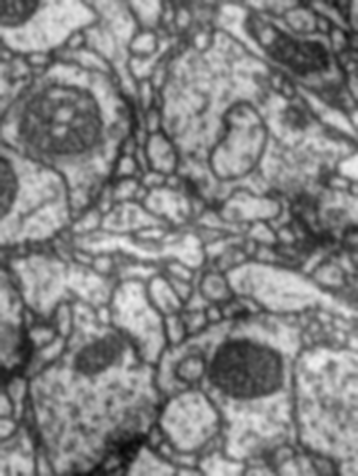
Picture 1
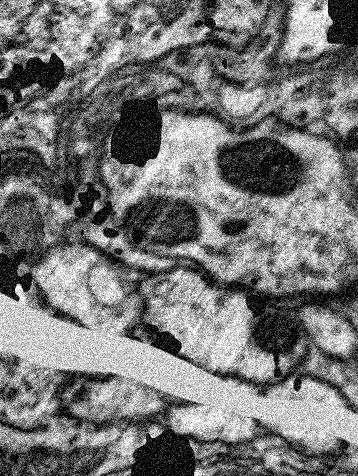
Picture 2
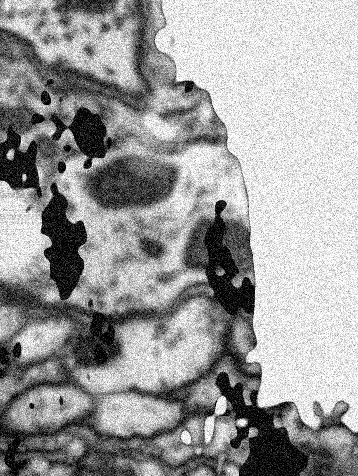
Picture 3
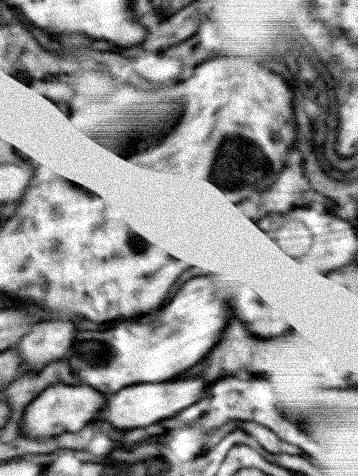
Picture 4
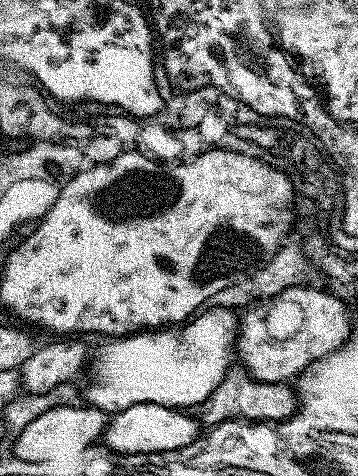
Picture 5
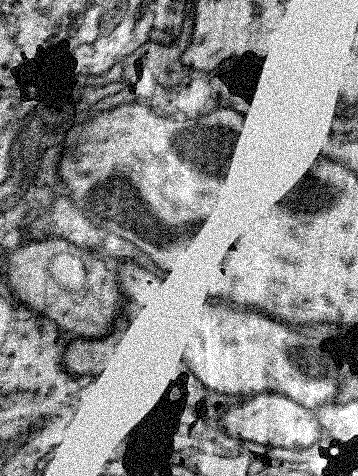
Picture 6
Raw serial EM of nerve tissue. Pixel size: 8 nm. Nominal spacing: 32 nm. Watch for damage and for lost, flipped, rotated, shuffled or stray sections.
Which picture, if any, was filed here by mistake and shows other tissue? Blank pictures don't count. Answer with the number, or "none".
1

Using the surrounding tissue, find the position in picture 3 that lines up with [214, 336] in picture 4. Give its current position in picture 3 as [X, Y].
[200, 368]

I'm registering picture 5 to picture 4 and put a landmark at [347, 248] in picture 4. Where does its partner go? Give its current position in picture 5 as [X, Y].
[339, 335]

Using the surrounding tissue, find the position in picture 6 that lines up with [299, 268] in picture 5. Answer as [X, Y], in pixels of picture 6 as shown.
[48, 217]

